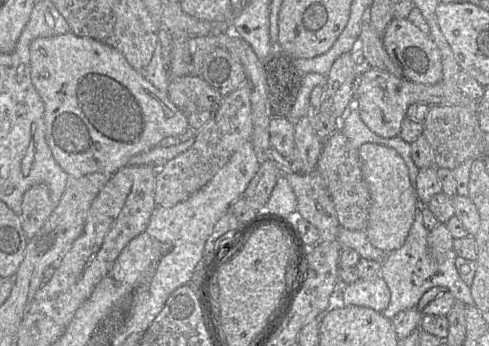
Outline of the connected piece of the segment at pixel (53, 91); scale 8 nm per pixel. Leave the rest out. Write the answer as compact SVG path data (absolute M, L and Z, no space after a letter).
M68 32L34 39L30 44L30 77L44 104L47 144L69 176L114 174L128 166L132 156L189 127L167 92L153 86L119 51L89 37Z

